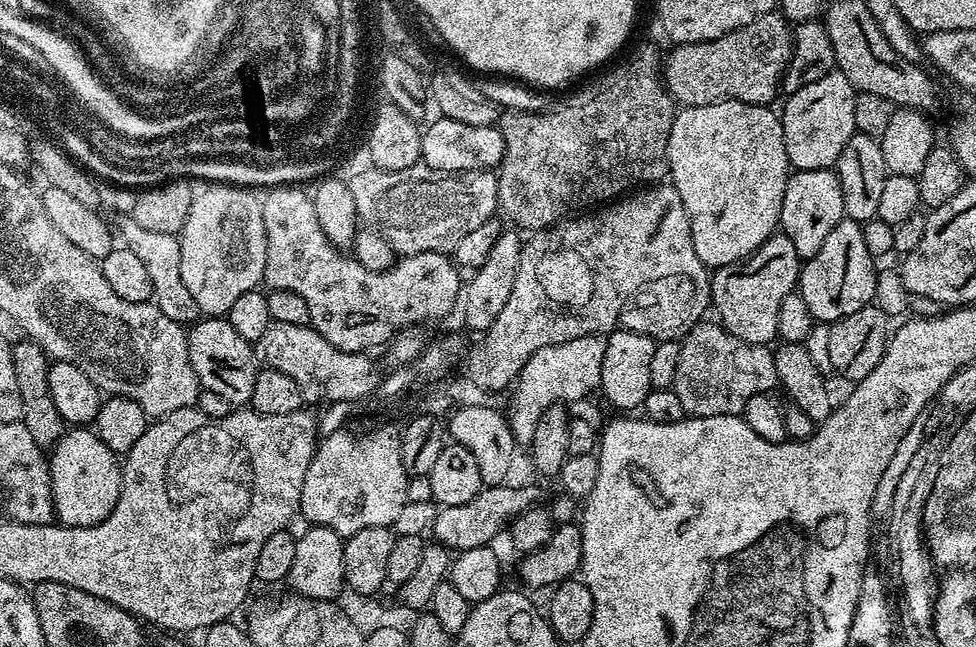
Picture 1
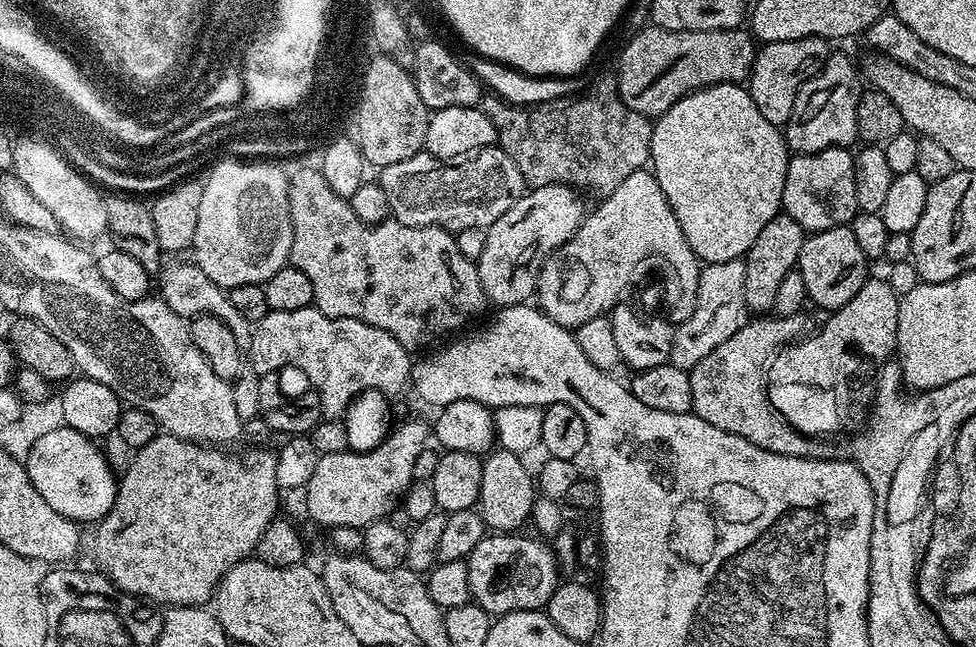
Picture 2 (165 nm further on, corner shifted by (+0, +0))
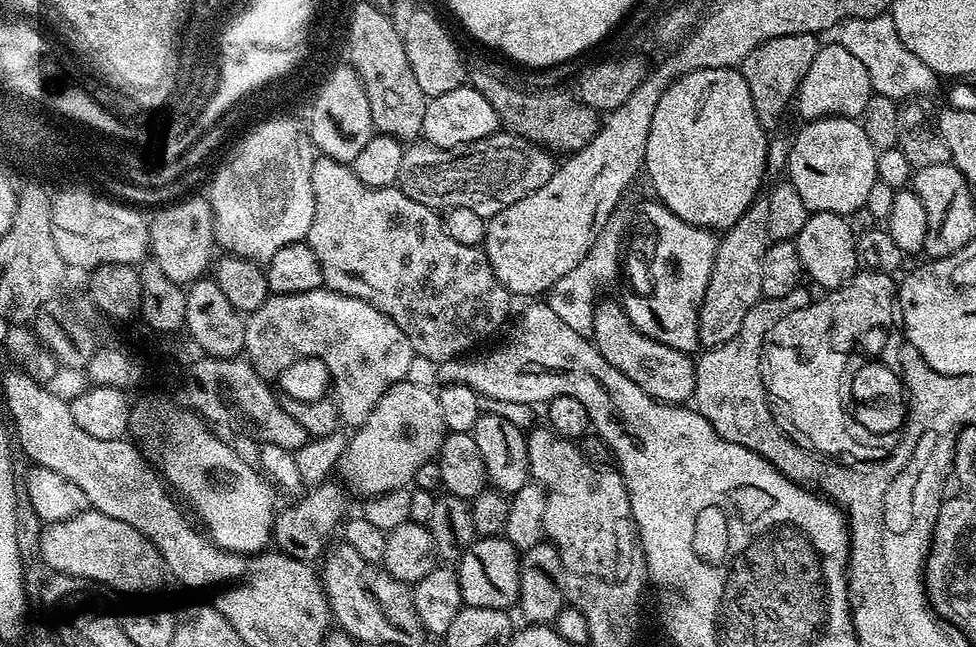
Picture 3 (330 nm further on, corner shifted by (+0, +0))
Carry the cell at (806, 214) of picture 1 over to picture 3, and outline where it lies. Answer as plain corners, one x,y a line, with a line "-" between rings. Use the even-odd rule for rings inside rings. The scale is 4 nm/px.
824,116
820,120
810,120
803,125
804,129
790,140
787,179
798,190
802,202
806,202
809,213
829,212
848,217
854,210
864,207
866,194
870,194
870,186
878,183
876,179
876,149
866,138
866,130
859,119
851,116

